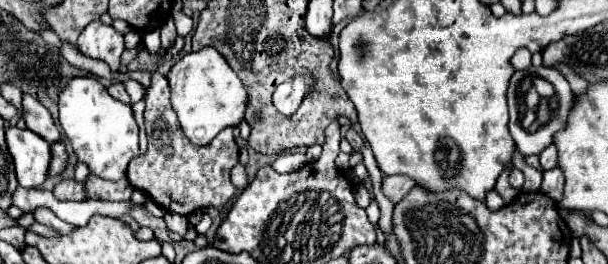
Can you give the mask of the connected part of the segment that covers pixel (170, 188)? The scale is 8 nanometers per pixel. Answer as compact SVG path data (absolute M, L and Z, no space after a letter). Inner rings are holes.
M159 71L151 73L151 85L147 87L147 107L145 107L145 127L149 149L145 155L135 157L129 163L127 179L133 187L143 189L157 205L169 213L191 215L201 207L223 207L233 195L235 185L229 179L229 171L239 161L239 147L233 137L233 129L223 129L213 143L201 147L193 145L181 131L175 111L169 103L167 77Z

